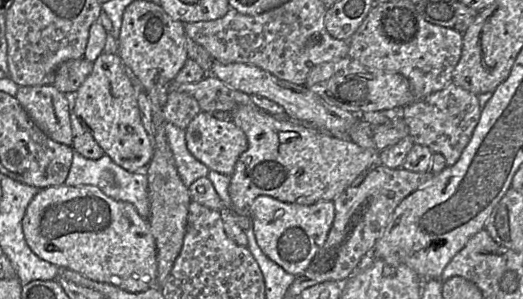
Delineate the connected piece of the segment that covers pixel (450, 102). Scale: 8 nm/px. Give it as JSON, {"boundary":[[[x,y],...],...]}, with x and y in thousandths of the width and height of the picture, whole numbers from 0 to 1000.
{"boundary":[[[862,274],[849,298],[807,331],[790,338],[763,371],[782,425],[782,452],[793,482],[816,488],[830,512],[841,512],[853,532],[855,555],[868,552],[897,478],[912,421],[920,358],[914,318]]]}

